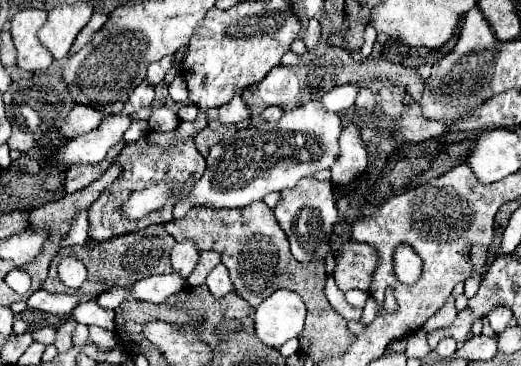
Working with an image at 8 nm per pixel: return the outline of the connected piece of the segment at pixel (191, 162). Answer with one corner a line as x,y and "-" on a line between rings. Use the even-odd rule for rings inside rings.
151,131
143,139
125,145
115,161
123,167
123,173
89,207
89,239
107,241
107,239
117,237
117,235
125,235
125,233
131,233
137,229
145,229
153,223
171,221
173,219
173,207
151,211
151,215
147,215
147,219
127,219
127,215
123,215
123,203
129,199
131,191
137,191
141,187
149,187
151,183
159,183
159,181
183,183
185,187
189,187
205,171
205,159
197,151
193,139
175,141
175,131
167,131
167,133

